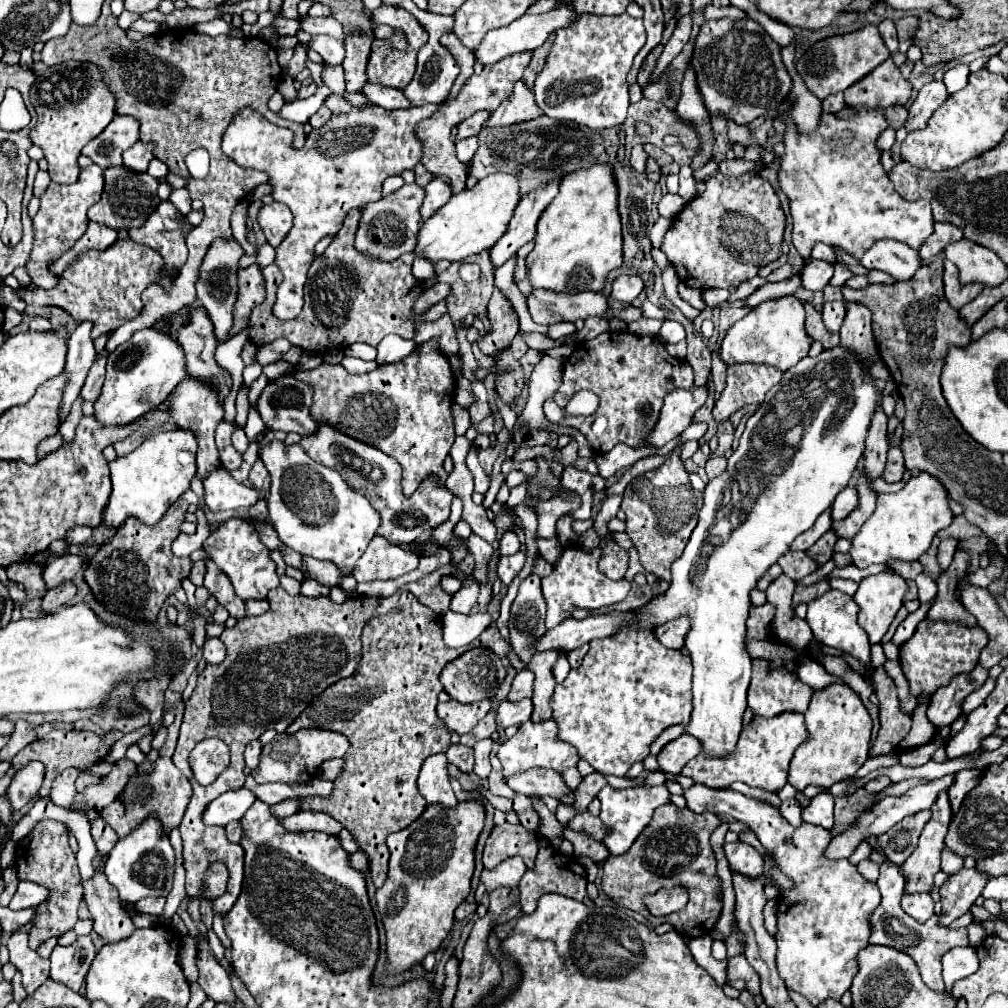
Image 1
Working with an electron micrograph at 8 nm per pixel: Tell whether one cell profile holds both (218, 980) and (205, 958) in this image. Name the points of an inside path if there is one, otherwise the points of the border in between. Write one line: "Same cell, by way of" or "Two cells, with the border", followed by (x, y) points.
Same cell, by way of (212, 967)

